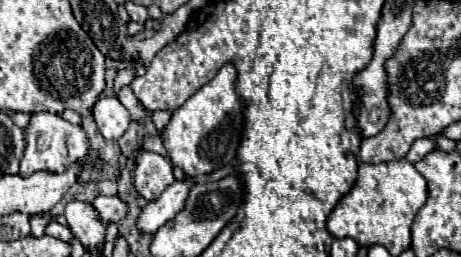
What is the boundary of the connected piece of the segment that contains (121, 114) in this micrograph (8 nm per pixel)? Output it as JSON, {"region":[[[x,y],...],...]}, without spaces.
{"region":[[[104,96],[94,104],[94,120],[106,140],[118,140],[130,126],[130,114],[116,96]]]}

